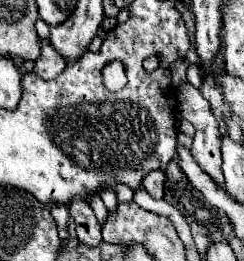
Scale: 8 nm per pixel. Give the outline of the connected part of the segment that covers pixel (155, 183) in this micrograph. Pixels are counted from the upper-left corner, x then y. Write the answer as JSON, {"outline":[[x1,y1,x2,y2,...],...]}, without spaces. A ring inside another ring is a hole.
{"outline":[[152,171,144,177,144,189,154,197,154,199,162,199,164,197,164,171]]}

